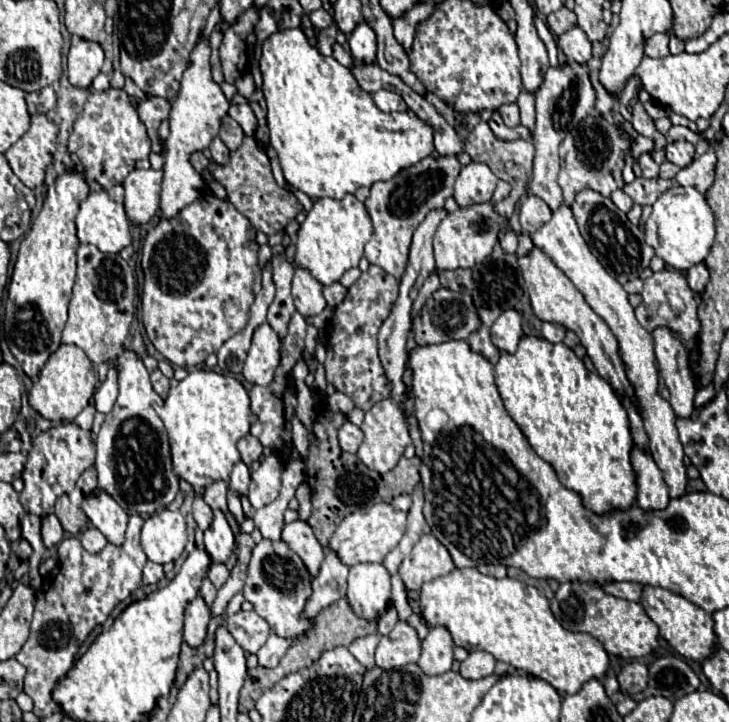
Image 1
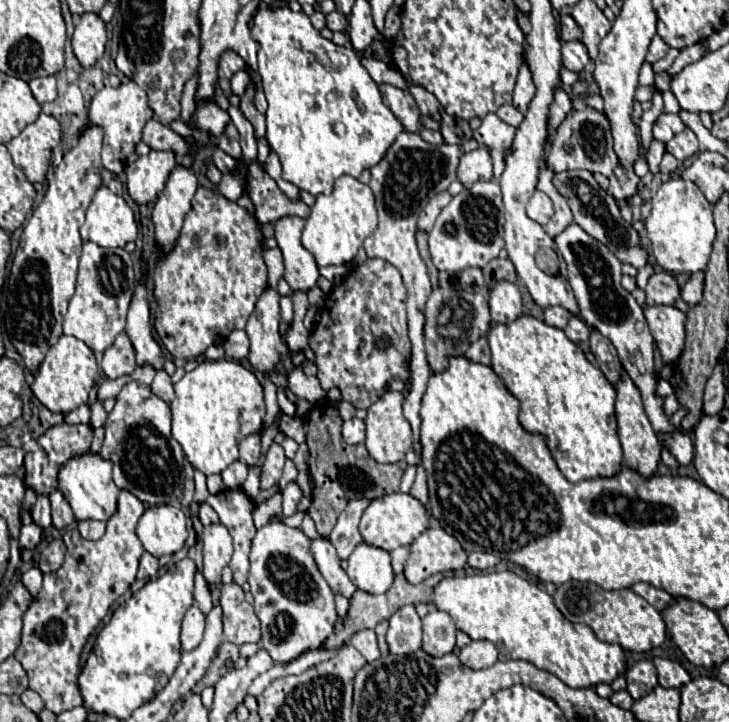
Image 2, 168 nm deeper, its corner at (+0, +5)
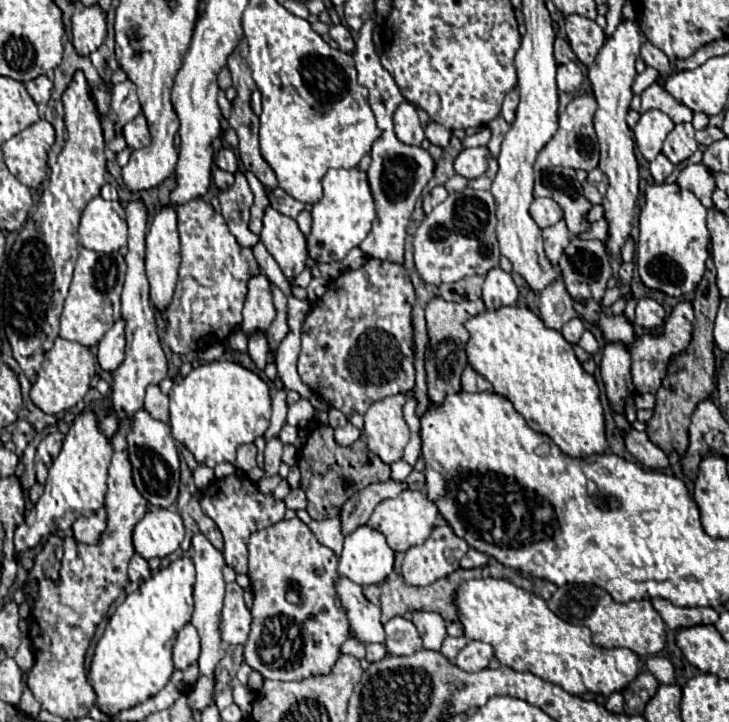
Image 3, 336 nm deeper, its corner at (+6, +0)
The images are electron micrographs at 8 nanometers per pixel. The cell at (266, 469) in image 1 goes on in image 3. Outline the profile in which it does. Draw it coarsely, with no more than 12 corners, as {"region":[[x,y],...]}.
{"region":[[282,440],[266,442],[264,472],[278,474],[282,462]]}

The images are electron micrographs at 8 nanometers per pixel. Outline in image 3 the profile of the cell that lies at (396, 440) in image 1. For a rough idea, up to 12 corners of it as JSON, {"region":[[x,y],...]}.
{"region":[[408,394],[374,402],[364,414],[368,448],[386,464],[402,458],[410,428]]}

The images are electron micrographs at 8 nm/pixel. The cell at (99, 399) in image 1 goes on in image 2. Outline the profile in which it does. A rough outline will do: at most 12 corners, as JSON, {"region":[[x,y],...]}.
{"region":[[120,333],[104,351],[102,369],[118,379],[136,369],[134,349]]}

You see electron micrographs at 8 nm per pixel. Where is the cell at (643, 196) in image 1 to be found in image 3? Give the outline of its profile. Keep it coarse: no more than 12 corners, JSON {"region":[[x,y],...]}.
{"region":[[596,168],[588,172],[582,190],[592,204],[602,202],[608,178]]}

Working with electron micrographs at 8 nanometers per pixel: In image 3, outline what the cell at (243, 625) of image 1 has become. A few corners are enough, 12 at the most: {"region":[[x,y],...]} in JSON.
{"region":[[226,584],[222,640],[246,644],[250,610],[244,590]]}

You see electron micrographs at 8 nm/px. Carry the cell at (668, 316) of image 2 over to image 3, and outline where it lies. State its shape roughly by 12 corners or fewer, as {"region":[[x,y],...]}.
{"region":[[652,298],[636,302],[636,324],[656,330],[664,308]]}

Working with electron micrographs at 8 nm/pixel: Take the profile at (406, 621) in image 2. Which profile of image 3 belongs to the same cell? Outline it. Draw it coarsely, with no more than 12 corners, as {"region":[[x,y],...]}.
{"region":[[408,618],[386,622],[390,654],[422,650],[422,638]]}

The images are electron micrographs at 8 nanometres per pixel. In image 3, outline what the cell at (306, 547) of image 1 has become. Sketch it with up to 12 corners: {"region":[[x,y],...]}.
{"region":[[348,578],[338,596],[364,644],[384,644],[380,610]]}

